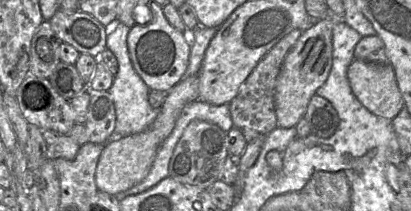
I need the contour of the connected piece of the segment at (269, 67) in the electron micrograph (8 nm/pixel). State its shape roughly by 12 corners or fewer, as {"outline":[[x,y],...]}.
{"outline":[[303,30],[259,61],[229,104],[233,127],[261,136],[277,127],[276,80]]}

